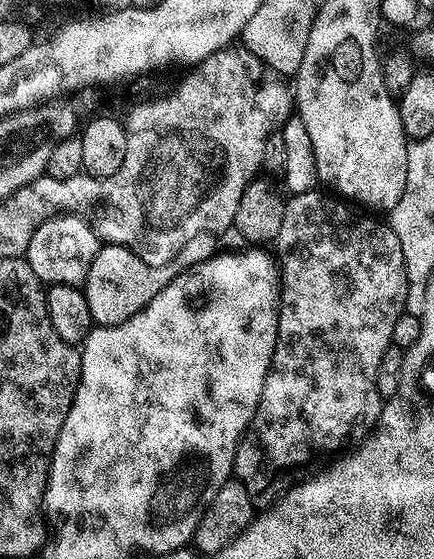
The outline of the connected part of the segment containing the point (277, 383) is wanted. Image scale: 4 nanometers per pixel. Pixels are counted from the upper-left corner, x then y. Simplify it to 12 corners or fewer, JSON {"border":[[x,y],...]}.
{"border":[[318,189],[273,243],[277,348],[235,449],[270,508],[370,437],[401,240]]}

